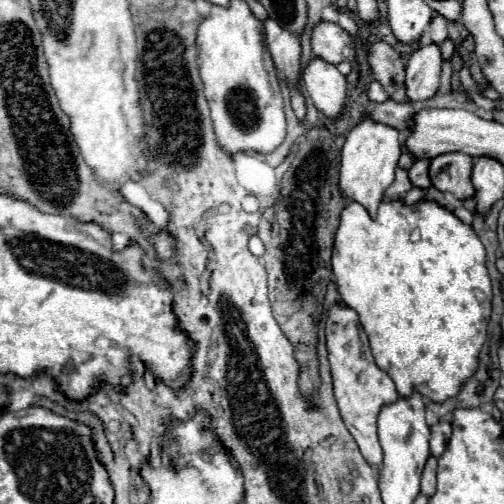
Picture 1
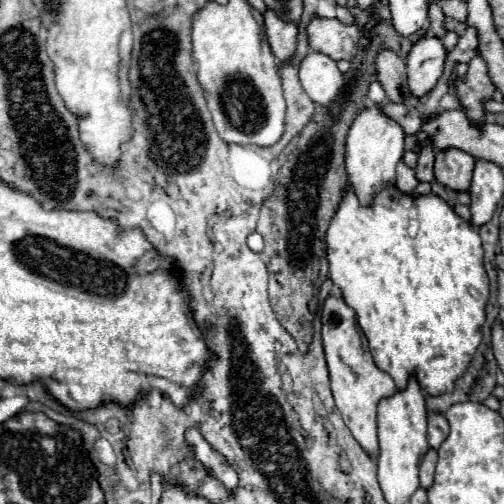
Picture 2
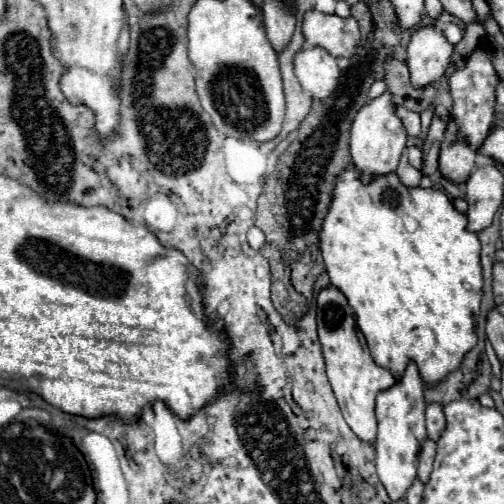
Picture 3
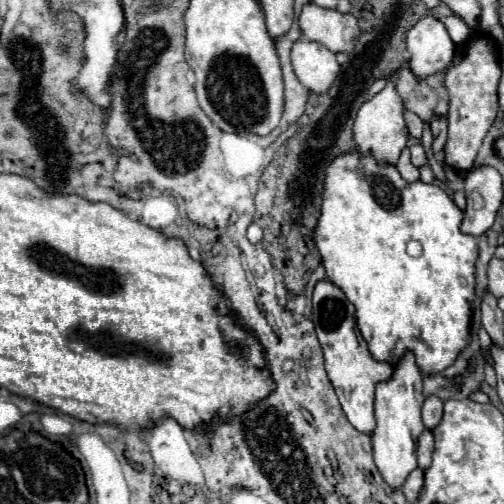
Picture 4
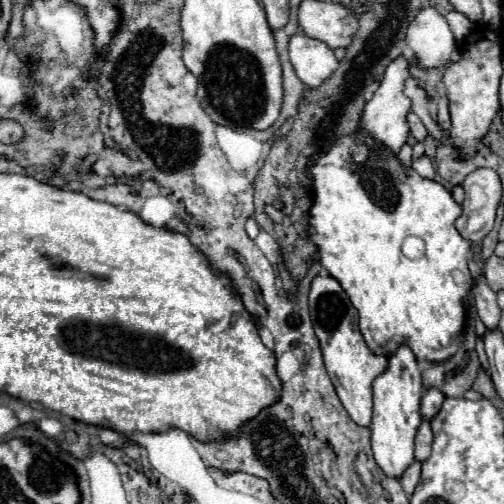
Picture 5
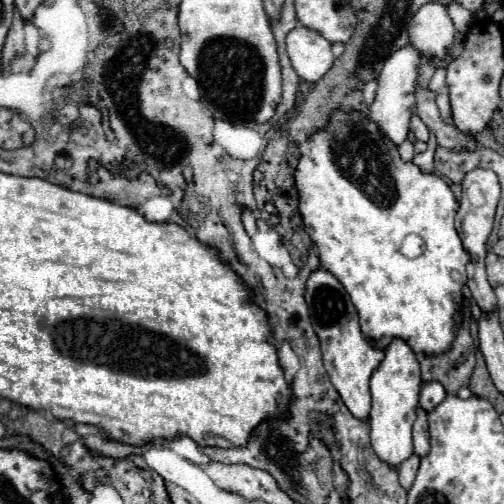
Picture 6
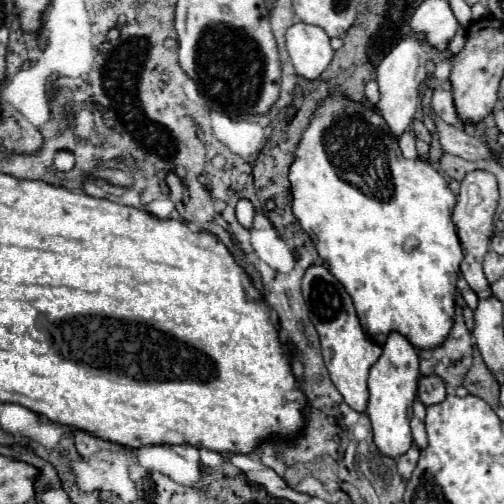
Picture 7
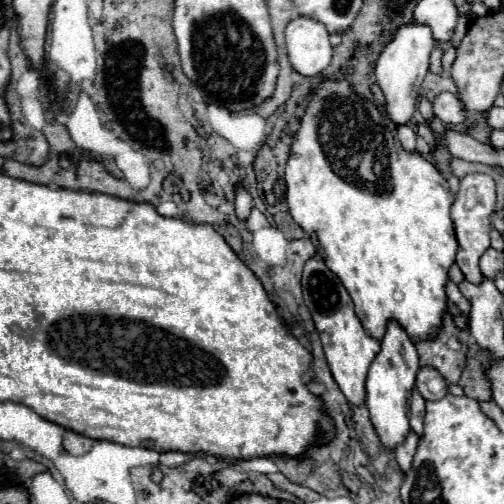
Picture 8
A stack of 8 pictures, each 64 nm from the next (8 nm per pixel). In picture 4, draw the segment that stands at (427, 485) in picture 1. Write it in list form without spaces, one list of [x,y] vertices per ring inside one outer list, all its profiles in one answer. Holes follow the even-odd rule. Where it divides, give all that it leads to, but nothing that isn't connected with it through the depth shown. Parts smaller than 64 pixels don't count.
[[[424,430],[422,436],[418,438],[418,468],[422,472],[432,462],[432,452],[434,452],[434,436],[430,430]]]

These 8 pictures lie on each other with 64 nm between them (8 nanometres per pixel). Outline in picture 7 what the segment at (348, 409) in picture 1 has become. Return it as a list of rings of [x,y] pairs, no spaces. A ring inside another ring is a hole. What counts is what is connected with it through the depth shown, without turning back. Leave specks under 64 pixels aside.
[[[314,264],[306,270],[302,280],[302,294],[310,310],[310,320],[320,336],[322,358],[330,372],[330,380],[334,382],[338,392],[344,396],[344,402],[352,410],[364,412],[368,406],[368,386],[366,386],[368,372],[380,358],[382,348],[374,344],[370,338],[366,338],[358,322],[352,298],[348,296],[344,286],[328,272],[326,266]]]

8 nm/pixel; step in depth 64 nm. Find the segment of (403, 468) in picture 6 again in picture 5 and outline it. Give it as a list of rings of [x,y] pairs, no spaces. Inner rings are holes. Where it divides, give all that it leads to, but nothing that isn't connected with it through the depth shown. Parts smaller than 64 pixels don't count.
[[[414,462],[414,464],[404,472],[404,476],[400,478],[400,484],[402,484],[404,492],[406,492],[408,496],[412,496],[412,492],[414,492],[414,488],[416,488],[418,482],[420,482],[420,462]]]

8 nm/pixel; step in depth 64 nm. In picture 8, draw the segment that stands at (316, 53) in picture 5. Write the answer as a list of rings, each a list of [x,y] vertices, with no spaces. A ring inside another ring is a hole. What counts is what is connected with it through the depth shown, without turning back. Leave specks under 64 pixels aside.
[[[300,16],[286,26],[286,48],[290,64],[302,76],[320,74],[332,60],[332,46],[324,24]]]

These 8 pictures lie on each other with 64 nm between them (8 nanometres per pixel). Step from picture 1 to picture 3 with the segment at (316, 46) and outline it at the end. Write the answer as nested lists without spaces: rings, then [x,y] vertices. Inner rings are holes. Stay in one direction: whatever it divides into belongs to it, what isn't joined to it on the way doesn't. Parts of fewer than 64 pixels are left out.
[[[318,10],[306,12],[302,32],[306,38],[306,46],[320,46],[334,58],[352,58],[360,42],[358,22],[352,16],[340,18],[336,14],[330,16]]]

